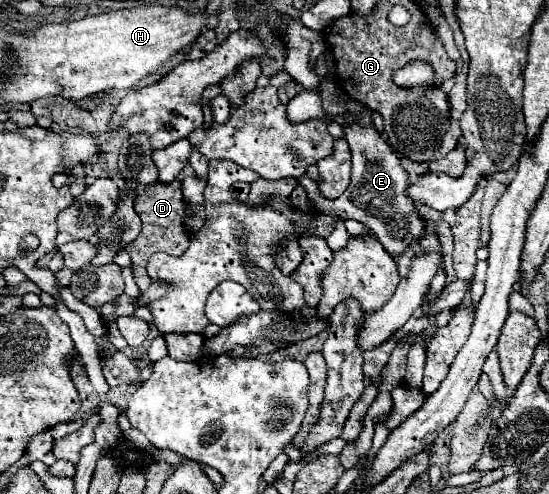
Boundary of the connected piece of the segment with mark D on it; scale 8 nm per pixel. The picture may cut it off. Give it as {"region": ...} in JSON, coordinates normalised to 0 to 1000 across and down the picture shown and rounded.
{"region":[[[322,362],[311,366],[311,370],[275,374],[264,391],[257,391],[246,403],[246,427],[253,431],[253,439],[260,447],[260,464],[257,464],[253,480],[242,492],[235,492],[228,504],[239,516],[239,528],[242,528],[239,545],[242,545],[242,557],[246,557],[246,573],[253,577],[257,589],[268,589],[268,577],[271,577],[264,536],[268,536],[268,524],[279,512],[297,508],[297,512],[308,512],[308,516],[333,516],[341,508],[344,488],[348,488],[348,472],[333,455],[337,419],[341,419],[341,411],[330,395],[330,370]]]}

